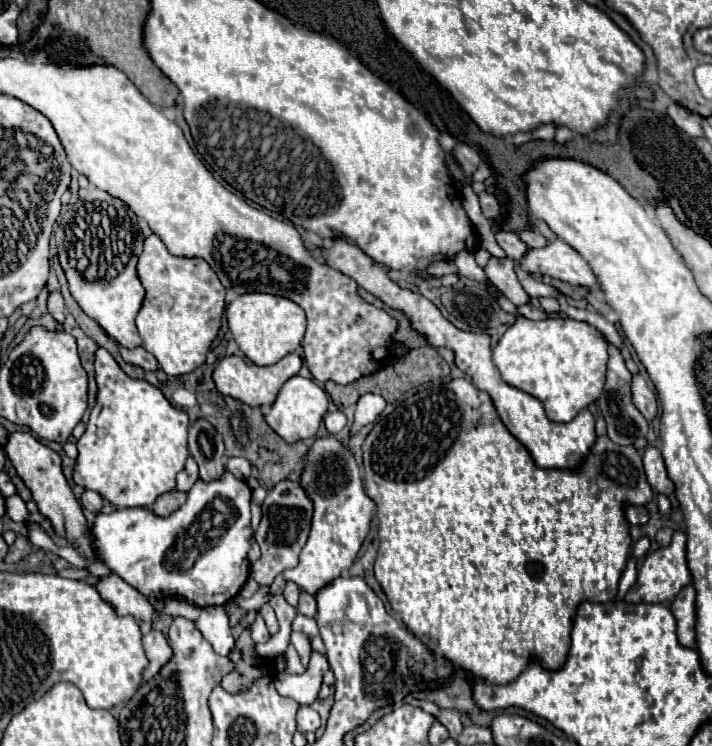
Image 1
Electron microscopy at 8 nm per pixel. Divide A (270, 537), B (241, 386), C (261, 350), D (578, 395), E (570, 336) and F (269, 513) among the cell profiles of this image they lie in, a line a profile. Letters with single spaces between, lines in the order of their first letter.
A F
B
C
D E

